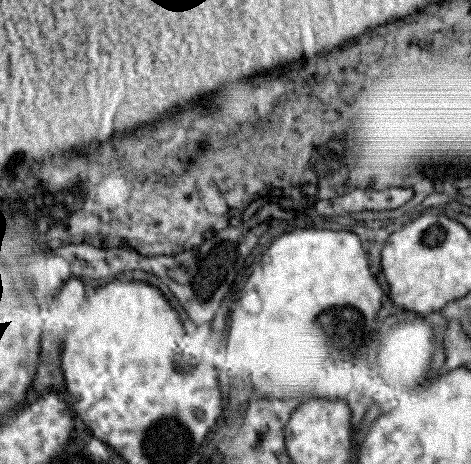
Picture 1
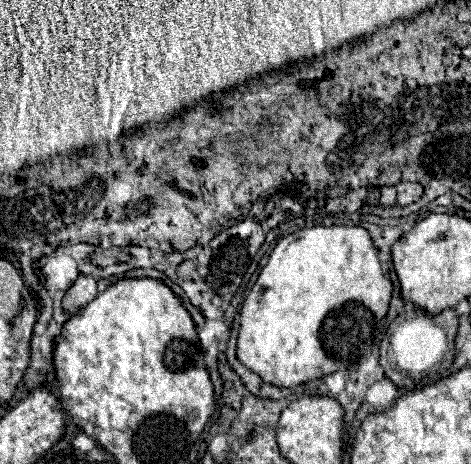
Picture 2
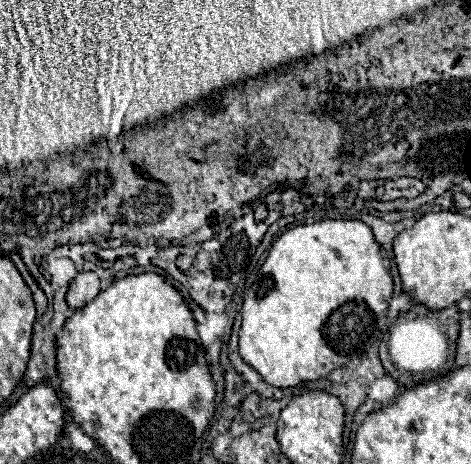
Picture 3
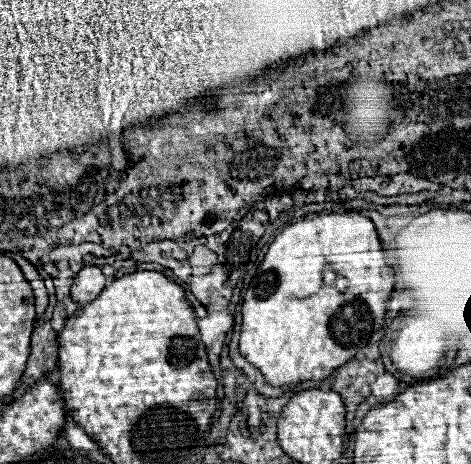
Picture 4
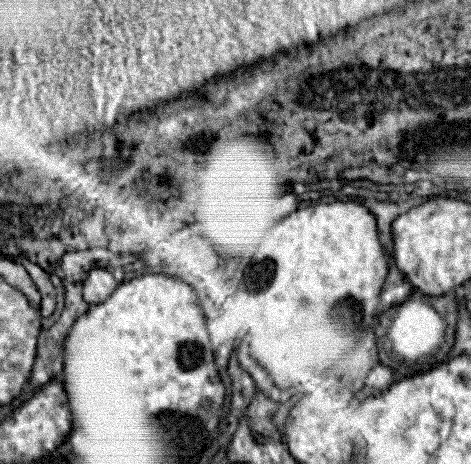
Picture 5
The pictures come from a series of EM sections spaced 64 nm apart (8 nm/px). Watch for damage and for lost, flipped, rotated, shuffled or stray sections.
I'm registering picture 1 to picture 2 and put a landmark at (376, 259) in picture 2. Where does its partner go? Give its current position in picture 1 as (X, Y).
(367, 258)

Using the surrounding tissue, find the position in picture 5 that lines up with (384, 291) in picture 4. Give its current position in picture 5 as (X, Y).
(377, 285)

